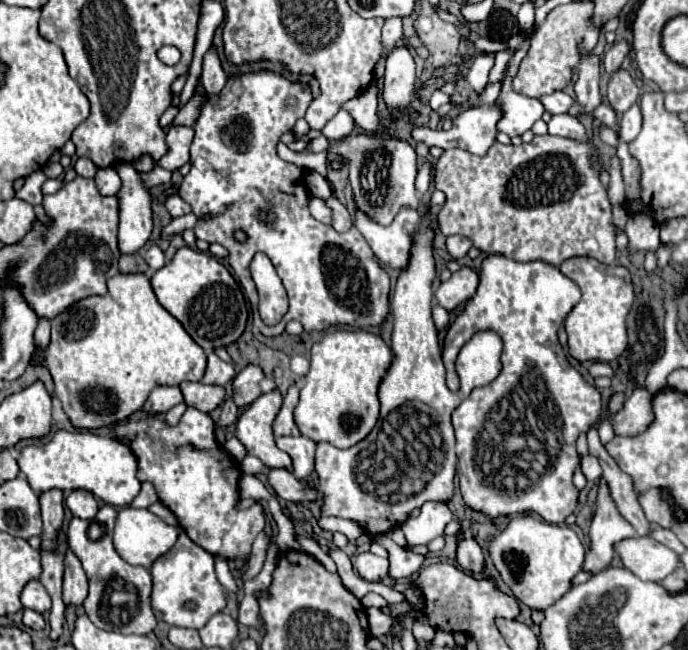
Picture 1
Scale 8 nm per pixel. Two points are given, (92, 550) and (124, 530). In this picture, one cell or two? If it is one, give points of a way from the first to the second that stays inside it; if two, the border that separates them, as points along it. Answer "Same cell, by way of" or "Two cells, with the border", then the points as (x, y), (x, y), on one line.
Two cells, with the border (114, 529), (113, 541), (117, 553), (125, 561), (127, 561), (127, 563), (130, 563), (131, 565), (143, 566), (145, 567), (145, 569), (150, 570)

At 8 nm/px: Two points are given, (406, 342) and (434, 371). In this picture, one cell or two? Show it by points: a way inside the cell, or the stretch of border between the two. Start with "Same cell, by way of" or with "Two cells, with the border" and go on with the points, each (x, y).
Same cell, by way of (420, 358), (430, 370)

